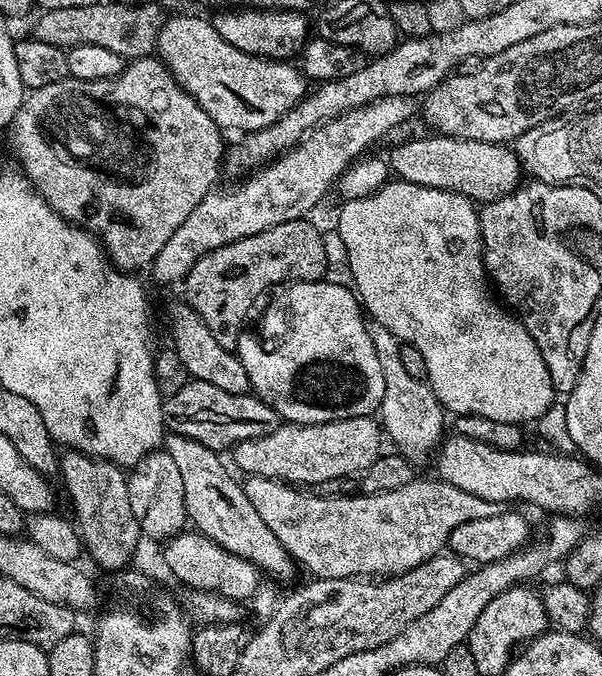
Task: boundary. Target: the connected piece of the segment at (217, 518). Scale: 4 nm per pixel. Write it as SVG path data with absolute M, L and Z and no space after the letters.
M175 434L163 441L162 448L170 454L170 458L174 458L174 463L182 474L186 514L195 531L218 542L218 546L222 546L224 550L246 558L267 579L269 576L272 580L288 580L298 572L296 561L284 549L282 542L274 538L266 522L262 522L262 514L258 514L258 510L254 510L251 505L250 498L246 498L243 483L232 477L233 469L220 461L221 453L217 449L202 446L202 442L194 442L194 438Z

